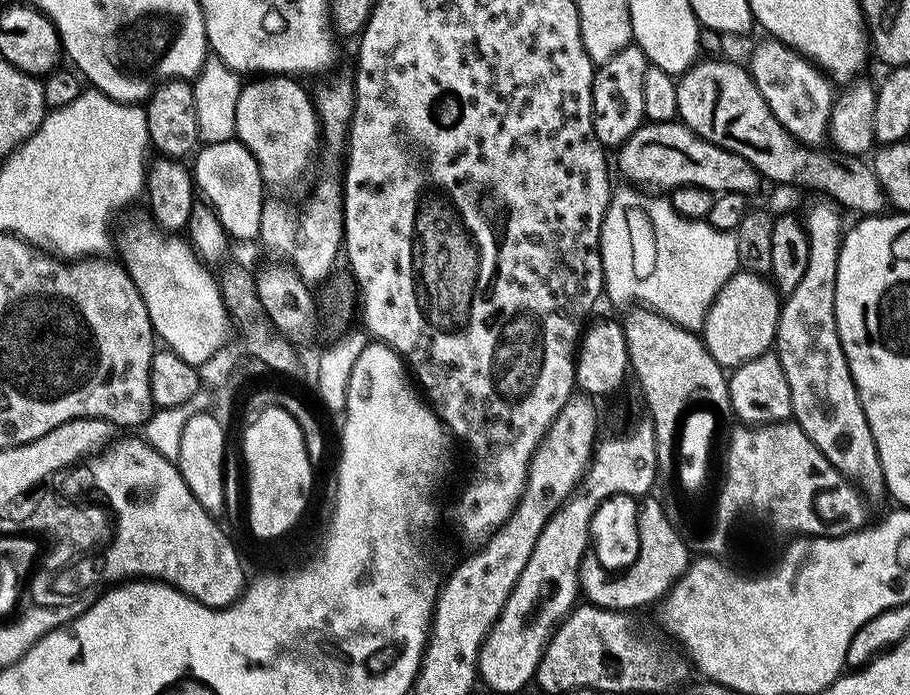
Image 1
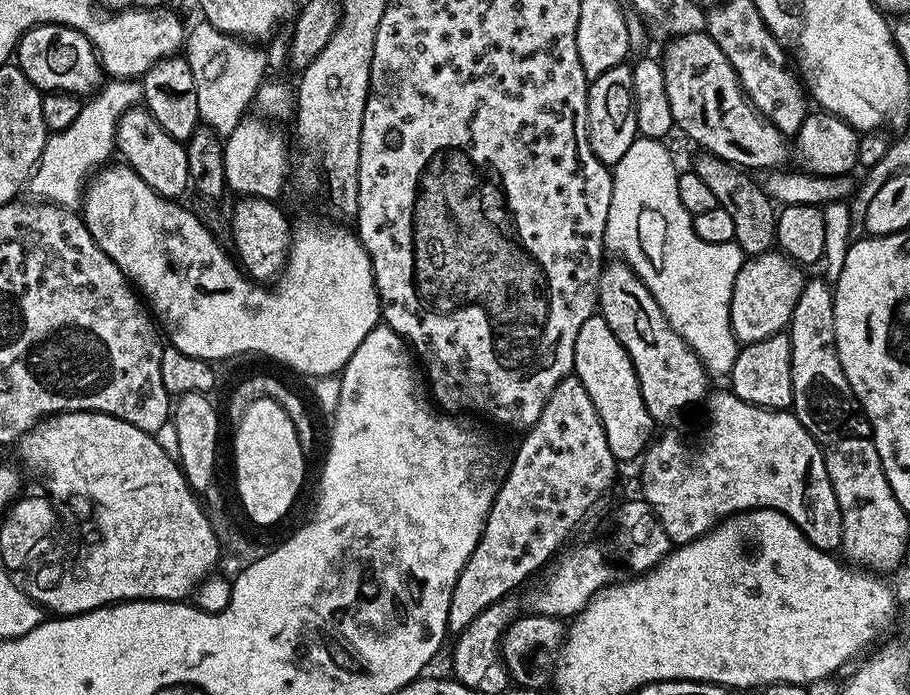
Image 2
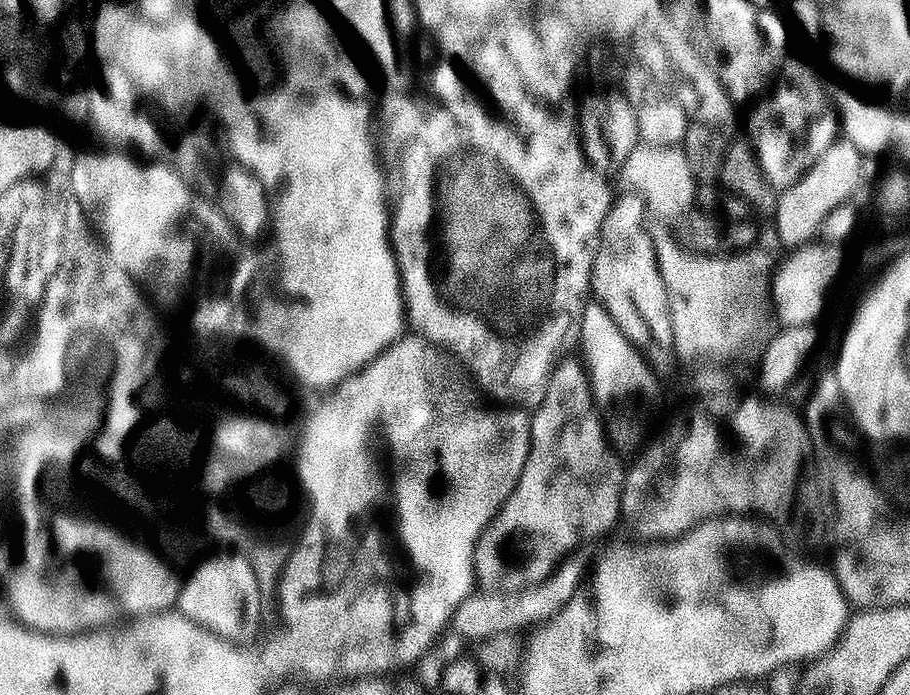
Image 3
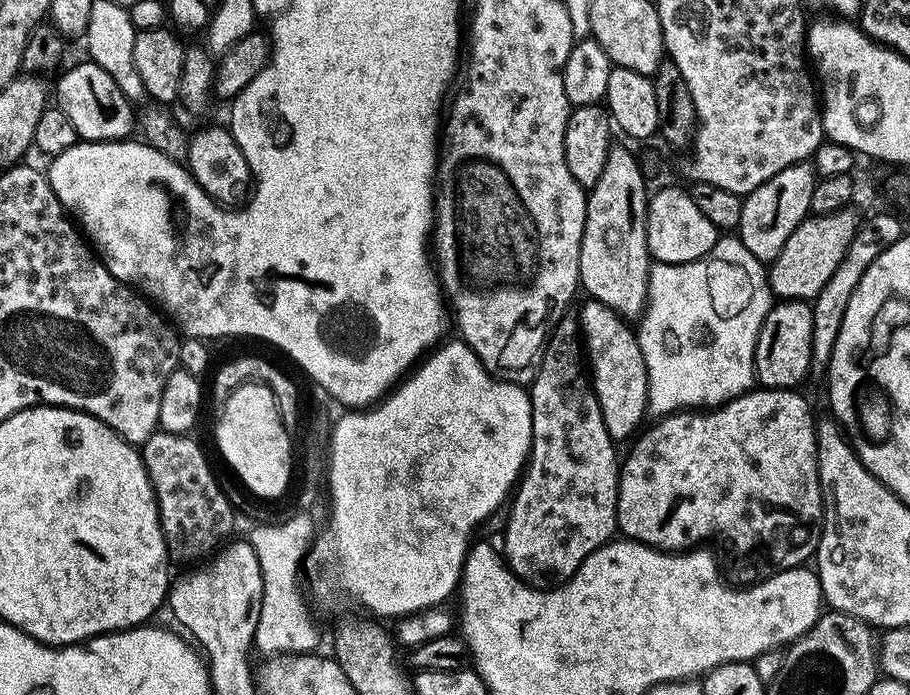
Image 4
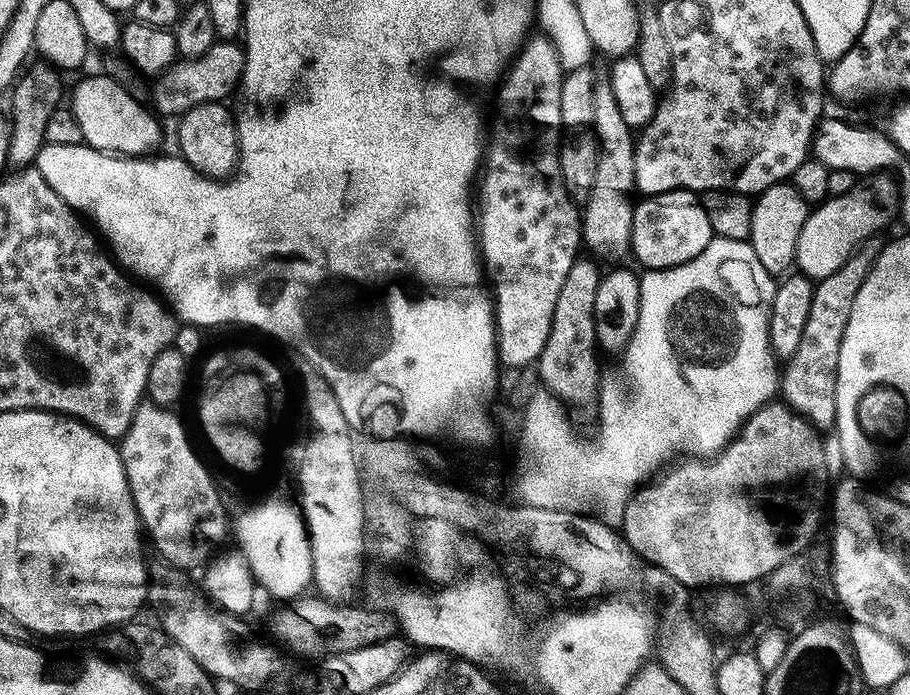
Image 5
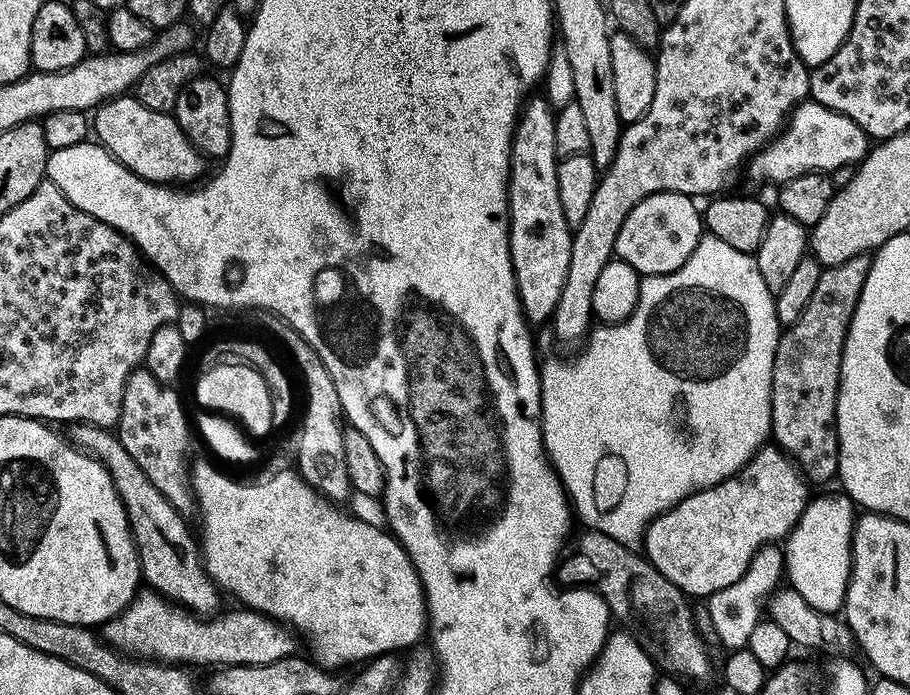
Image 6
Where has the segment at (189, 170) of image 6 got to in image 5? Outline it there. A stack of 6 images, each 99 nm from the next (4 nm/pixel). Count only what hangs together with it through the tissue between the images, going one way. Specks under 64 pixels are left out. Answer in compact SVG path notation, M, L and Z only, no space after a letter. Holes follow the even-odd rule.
M103 74L88 76L77 82L73 92L71 89L70 100L71 96L70 111L81 128L83 143L89 148L129 158L144 158L157 151L161 121L145 105L130 98L118 82Z

